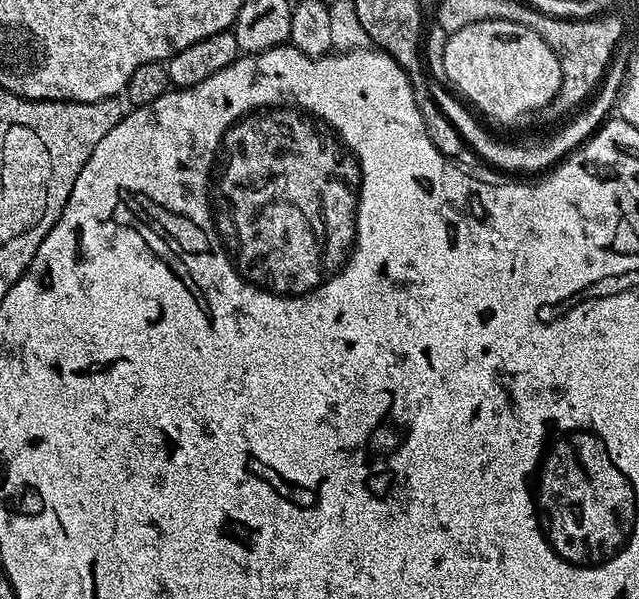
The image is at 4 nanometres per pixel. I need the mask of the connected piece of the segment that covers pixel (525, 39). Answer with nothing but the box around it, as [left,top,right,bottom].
[441,19,559,123]

